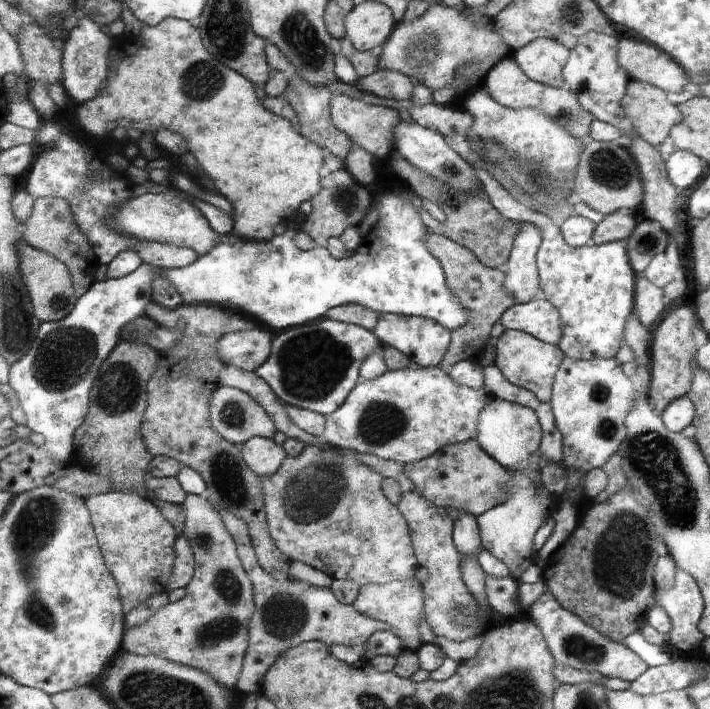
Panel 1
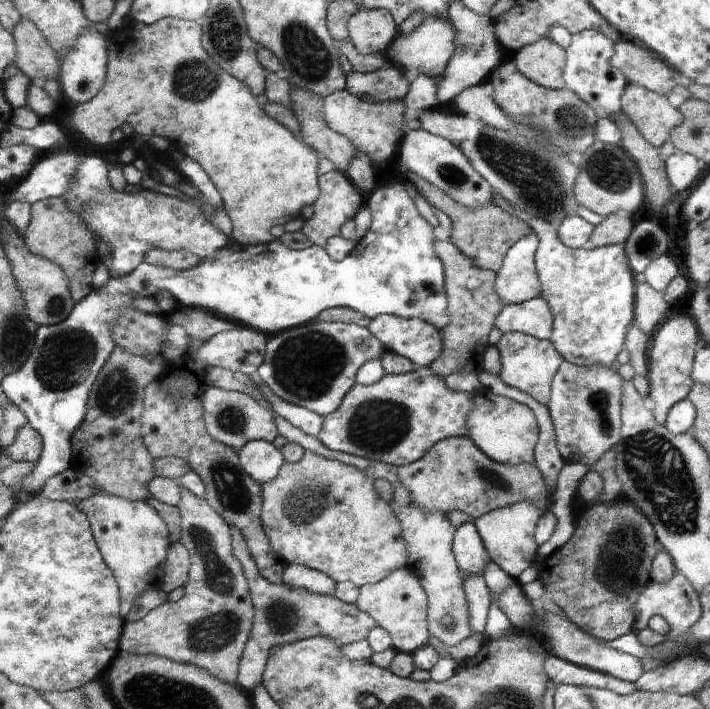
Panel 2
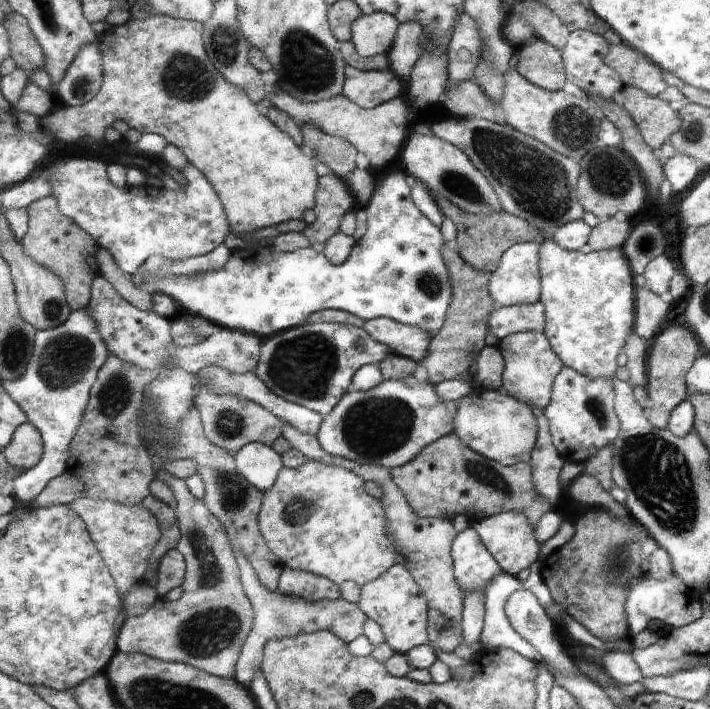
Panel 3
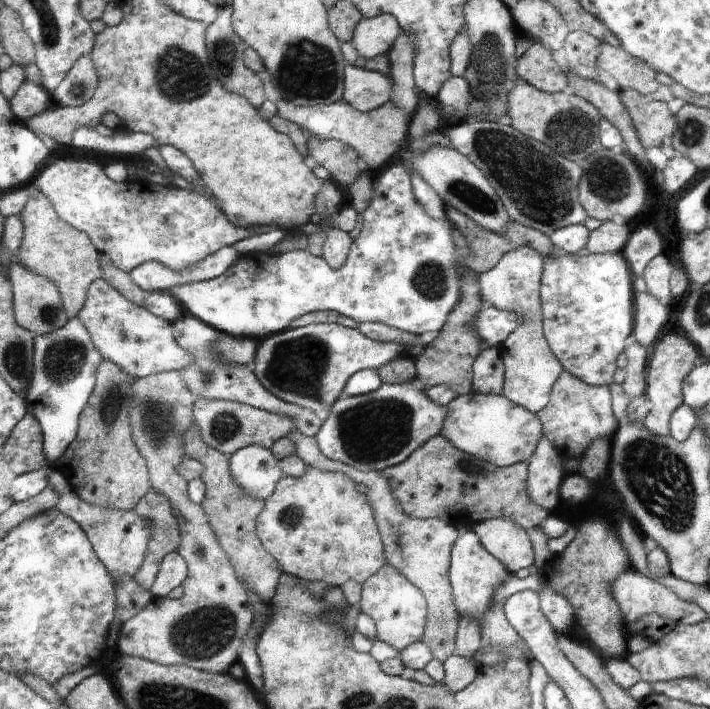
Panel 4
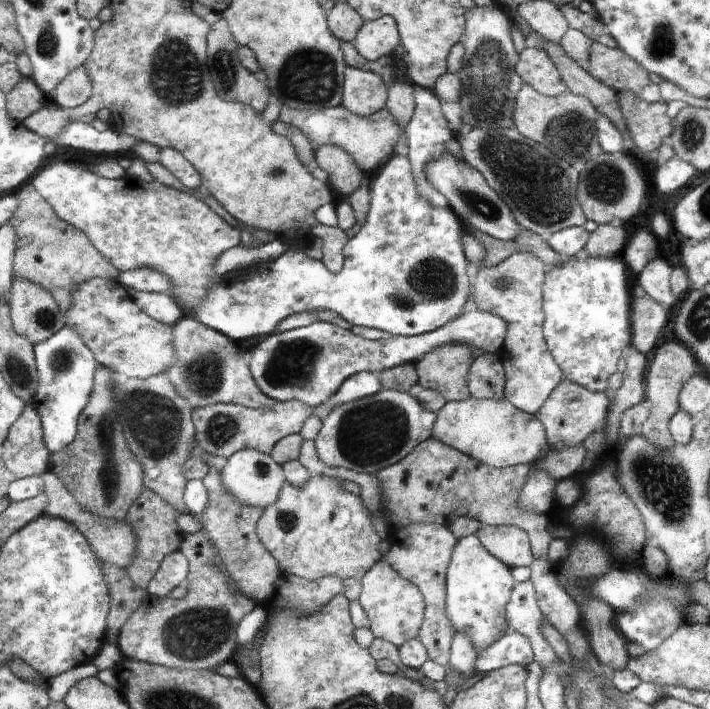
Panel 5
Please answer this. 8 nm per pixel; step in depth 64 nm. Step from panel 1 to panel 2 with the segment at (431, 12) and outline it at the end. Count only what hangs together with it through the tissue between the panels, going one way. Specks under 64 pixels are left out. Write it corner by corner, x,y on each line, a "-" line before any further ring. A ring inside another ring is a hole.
428,15
418,26
409,33
398,35
393,43
385,51
389,64
398,68
406,76
416,73
425,73
426,76
433,77
436,83
443,79
446,65
450,57
455,52
456,28
450,22
452,18
438,15

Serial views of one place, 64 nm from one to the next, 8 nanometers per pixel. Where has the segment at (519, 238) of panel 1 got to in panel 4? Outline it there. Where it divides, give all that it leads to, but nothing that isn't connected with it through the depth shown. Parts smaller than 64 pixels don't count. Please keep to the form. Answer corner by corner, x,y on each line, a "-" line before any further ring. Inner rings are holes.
522,245
509,250
494,268
477,276
481,286
480,296
486,304
494,305
501,311
517,312
525,320
523,325
510,333
498,346
505,366
502,395
533,413
542,411
548,406
553,387
556,386
563,371
563,366
550,350
543,333
541,311
543,262
542,254
534,247

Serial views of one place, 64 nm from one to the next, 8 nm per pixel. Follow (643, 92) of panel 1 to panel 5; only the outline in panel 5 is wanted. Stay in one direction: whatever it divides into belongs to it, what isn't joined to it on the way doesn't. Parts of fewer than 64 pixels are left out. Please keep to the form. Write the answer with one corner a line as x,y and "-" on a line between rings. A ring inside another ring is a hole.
633,92
619,94
619,103
627,126
632,152
658,149
664,136
672,134
672,124
666,114
666,102
649,103

